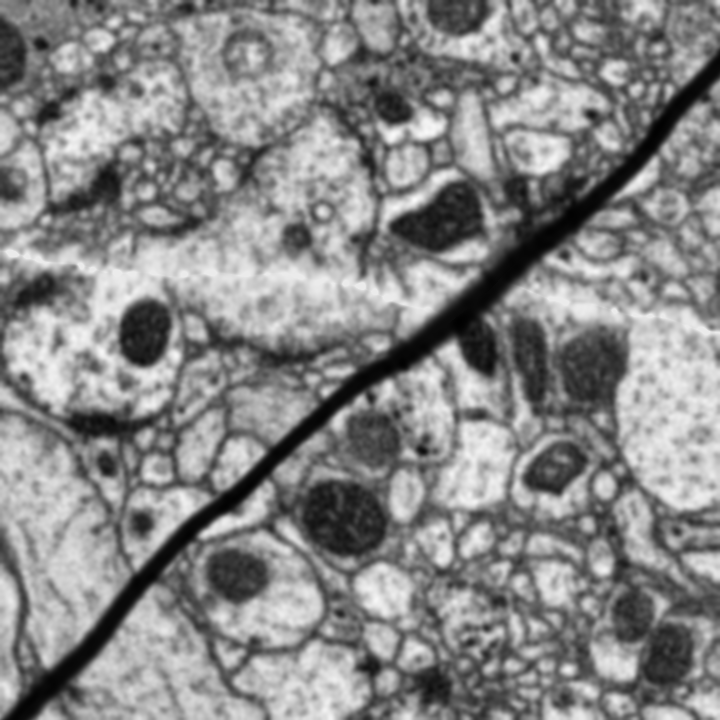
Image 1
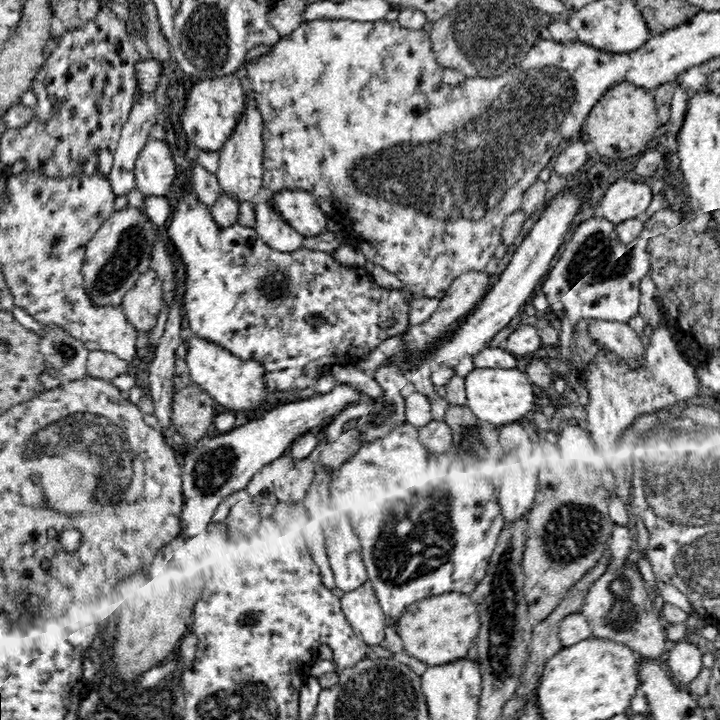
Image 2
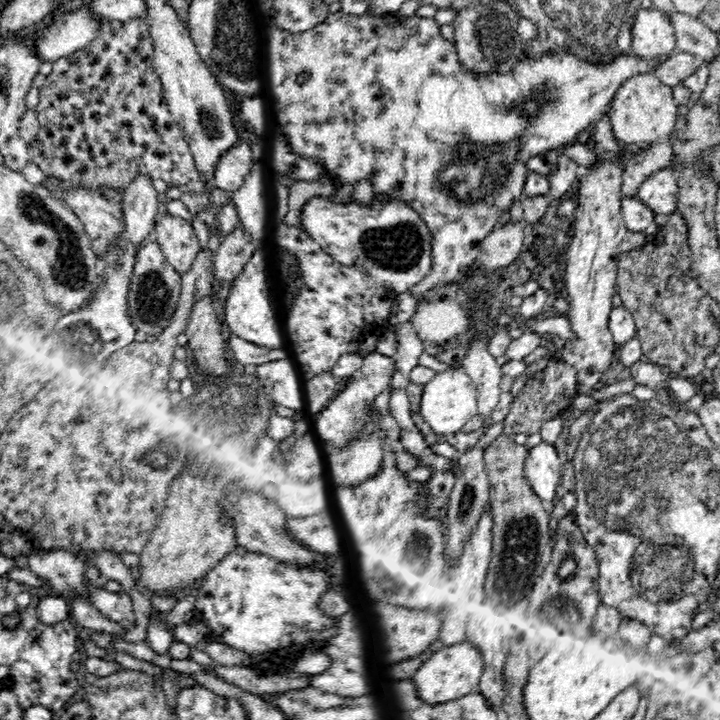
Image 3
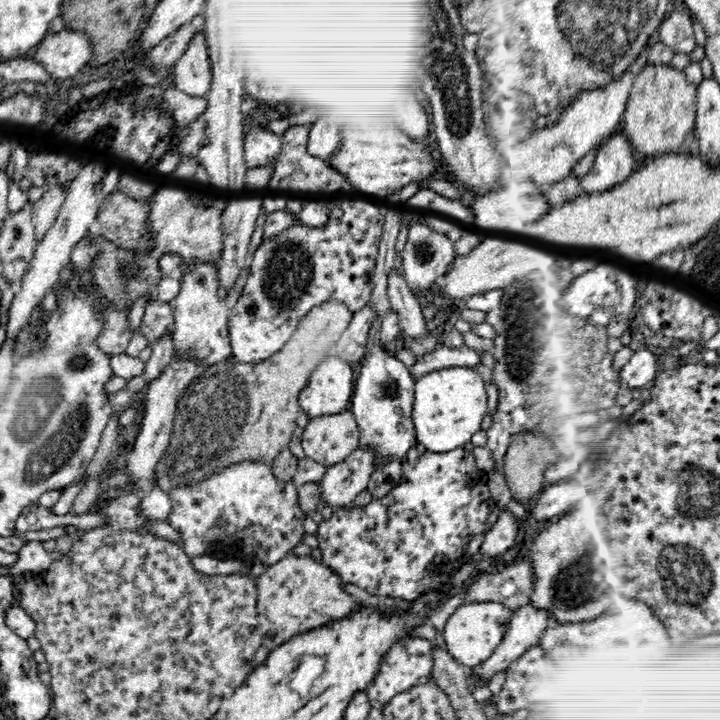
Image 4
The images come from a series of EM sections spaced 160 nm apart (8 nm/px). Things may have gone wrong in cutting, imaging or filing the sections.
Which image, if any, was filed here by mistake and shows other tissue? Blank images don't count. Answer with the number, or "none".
1

